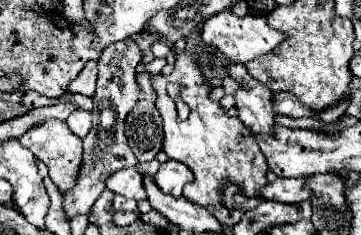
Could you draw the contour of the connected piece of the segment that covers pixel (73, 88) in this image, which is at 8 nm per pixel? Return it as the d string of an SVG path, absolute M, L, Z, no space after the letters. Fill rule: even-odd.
M89 61L85 65L85 69L69 83L69 91L93 97L93 93L95 93L95 79L97 79L97 61Z

